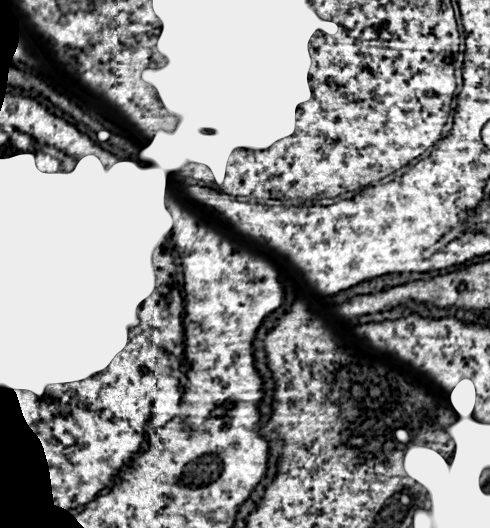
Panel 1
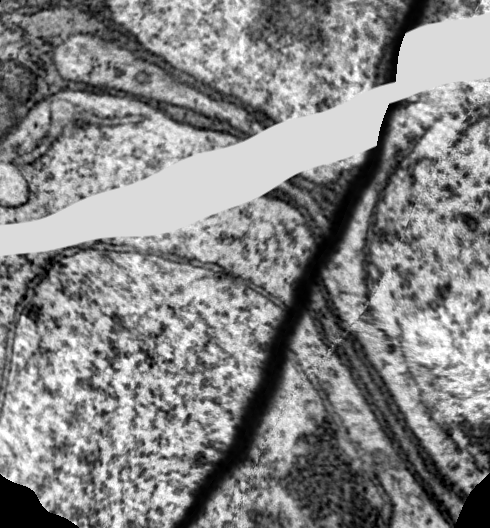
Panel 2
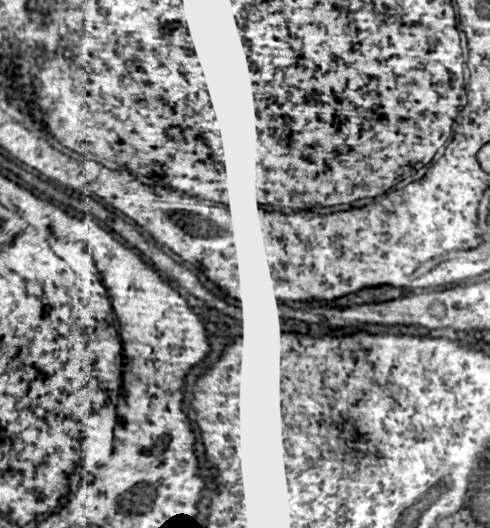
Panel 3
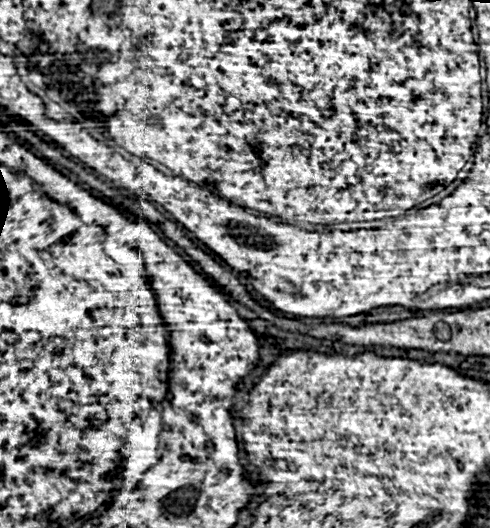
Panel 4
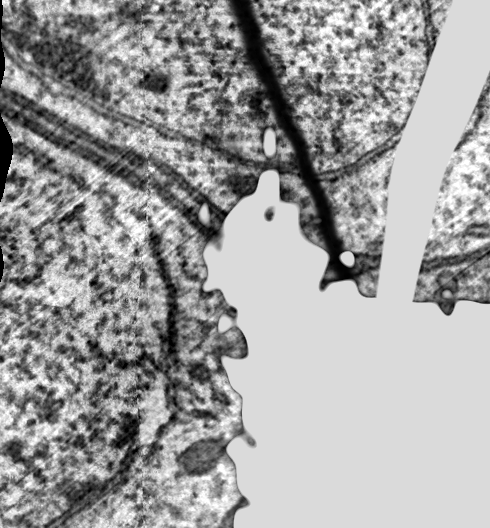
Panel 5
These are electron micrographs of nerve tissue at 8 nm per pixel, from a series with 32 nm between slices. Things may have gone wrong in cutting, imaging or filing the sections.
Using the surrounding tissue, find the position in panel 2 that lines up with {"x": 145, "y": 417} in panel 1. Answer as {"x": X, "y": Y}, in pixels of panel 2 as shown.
{"x": 469, "y": 135}

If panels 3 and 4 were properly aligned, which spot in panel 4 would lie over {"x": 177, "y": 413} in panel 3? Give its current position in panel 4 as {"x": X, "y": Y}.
{"x": 221, "y": 421}

